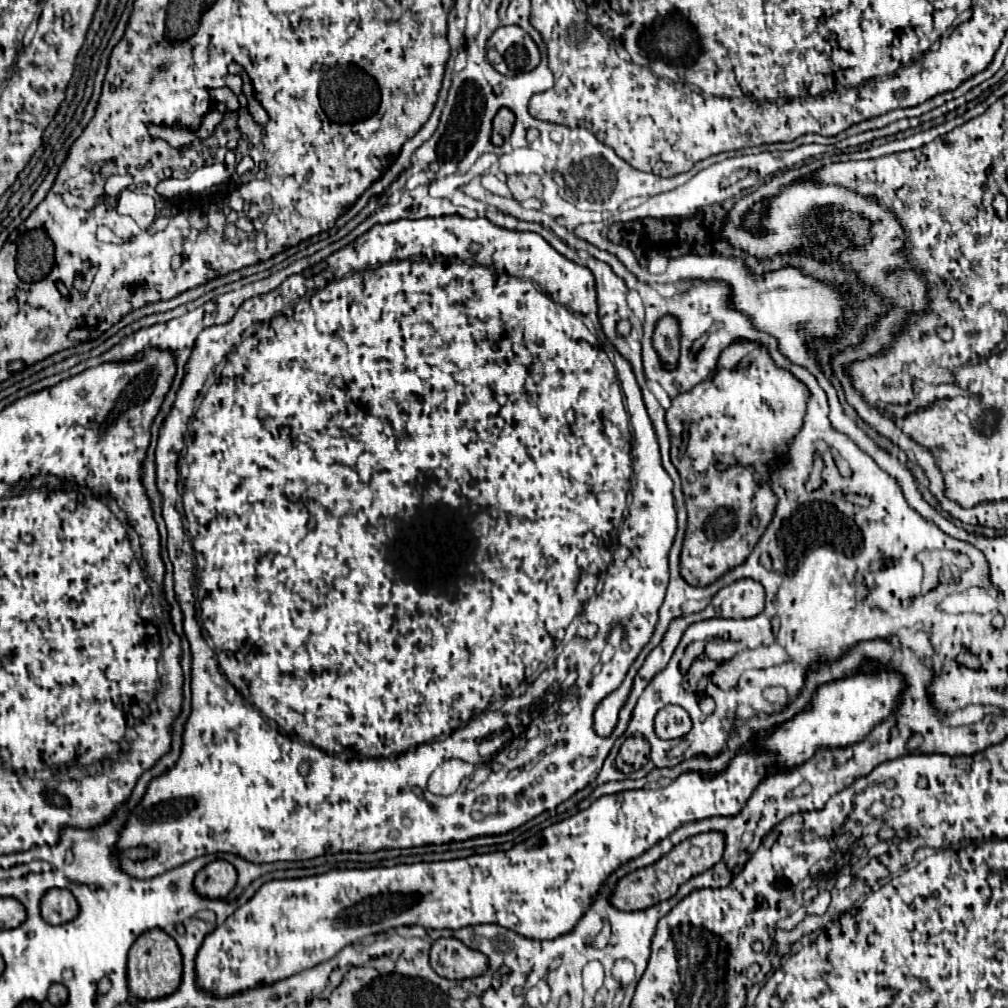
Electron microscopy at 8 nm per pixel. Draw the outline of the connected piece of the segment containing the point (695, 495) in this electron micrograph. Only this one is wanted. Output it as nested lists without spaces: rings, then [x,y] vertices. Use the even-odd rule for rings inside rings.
[[[737,339],[729,347],[725,347],[725,351],[721,351],[721,355],[717,359],[717,369],[711,371],[705,381],[695,385],[691,391],[685,391],[685,393],[677,395],[675,399],[671,399],[671,407],[667,409],[667,427],[671,431],[671,461],[673,461],[673,465],[677,467],[679,475],[681,475],[683,495],[685,495],[685,505],[687,505],[687,515],[689,515],[689,525],[687,525],[687,533],[685,533],[685,541],[683,541],[683,551],[681,551],[681,577],[689,585],[705,587],[705,585],[717,581],[729,569],[741,565],[749,557],[753,547],[757,545],[759,537],[769,527],[769,523],[773,519],[773,513],[775,513],[775,505],[777,505],[777,497],[775,497],[775,493],[773,493],[773,489],[769,485],[769,477],[771,477],[773,469],[781,467],[781,465],[777,465],[779,459],[787,457],[787,451],[789,451],[797,431],[803,425],[807,399],[809,399],[809,391],[807,391],[805,383],[801,383],[793,373],[777,367],[773,363],[767,347],[763,347],[761,343],[747,341],[747,339]]]

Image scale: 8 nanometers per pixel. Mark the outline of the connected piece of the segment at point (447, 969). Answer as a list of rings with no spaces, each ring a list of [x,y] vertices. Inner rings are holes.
[[[437,939],[431,947],[431,967],[445,979],[469,979],[487,971],[487,955],[469,949],[459,939]]]

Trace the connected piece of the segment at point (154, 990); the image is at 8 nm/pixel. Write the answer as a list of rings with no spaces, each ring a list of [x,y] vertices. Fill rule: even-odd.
[[[161,929],[145,931],[137,937],[133,947],[129,949],[129,963],[127,963],[127,985],[129,993],[139,1001],[161,999],[177,991],[183,975],[183,963],[177,943]]]

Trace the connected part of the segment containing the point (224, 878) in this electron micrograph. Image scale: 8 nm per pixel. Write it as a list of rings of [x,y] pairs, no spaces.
[[[217,859],[209,865],[205,865],[193,881],[193,889],[197,895],[207,899],[223,899],[229,895],[229,891],[237,883],[237,871],[231,863]]]

